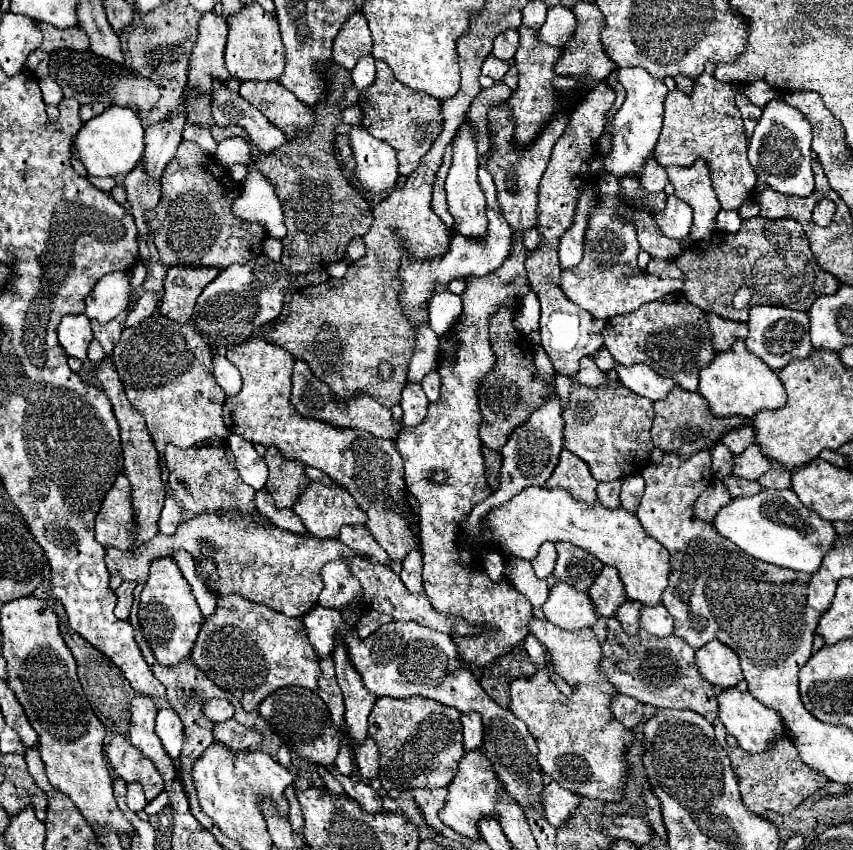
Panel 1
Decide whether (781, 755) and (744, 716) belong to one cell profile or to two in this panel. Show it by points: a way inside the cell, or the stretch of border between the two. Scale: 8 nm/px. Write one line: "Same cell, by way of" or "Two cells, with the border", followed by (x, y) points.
Two cells, with the border (737, 745), (740, 746), (740, 748), (743, 748), (747, 753), (762, 753), (771, 749), (771, 747), (773, 747), (780, 738), (788, 737)

